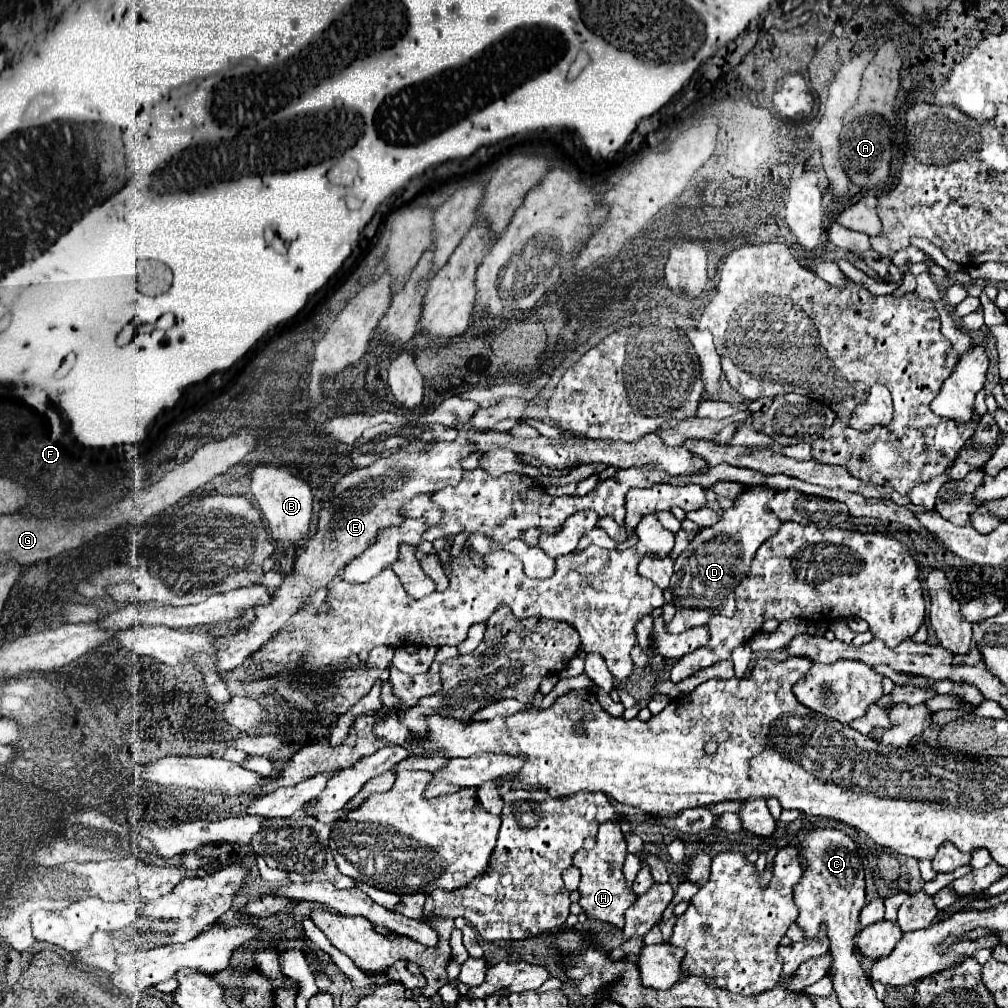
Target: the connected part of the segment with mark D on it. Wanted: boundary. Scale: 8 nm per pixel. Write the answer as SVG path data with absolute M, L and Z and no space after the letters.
M750 487L734 501L732 509L722 513L722 519L716 525L702 529L680 553L674 563L670 585L676 605L676 615L666 627L670 633L682 633L684 629L700 627L708 621L710 615L716 613L726 617L734 615L736 585L740 585L740 581L748 575L758 547L782 525L782 521L766 507L772 497L774 491L770 487Z

